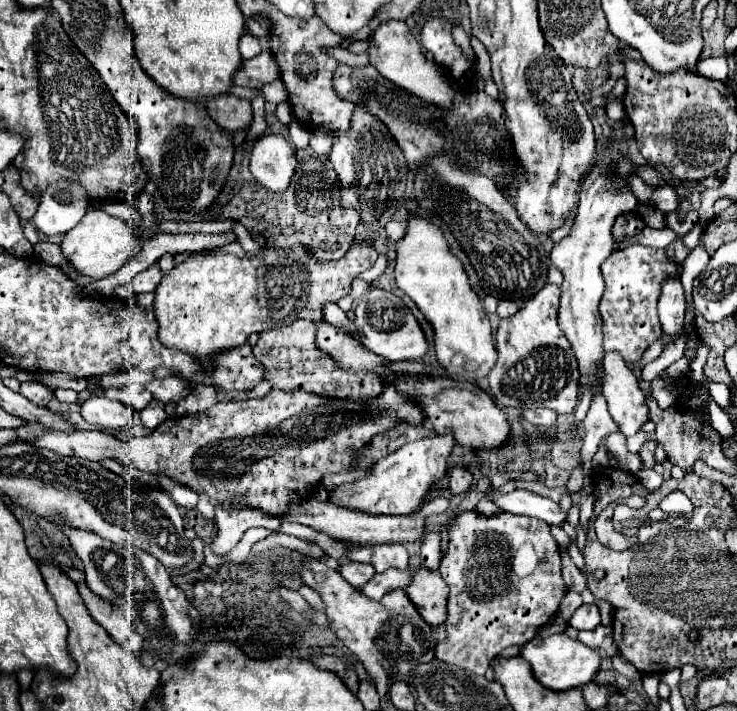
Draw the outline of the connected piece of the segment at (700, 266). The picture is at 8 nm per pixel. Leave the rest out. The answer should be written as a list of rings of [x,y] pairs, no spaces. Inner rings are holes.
[[[699,242],[699,246],[687,256],[687,260],[683,262],[681,266],[681,284],[685,288],[685,296],[687,296],[687,302],[691,302],[691,284],[693,280],[705,272],[707,268],[707,262],[709,262],[709,254],[705,250],[705,246]]]

